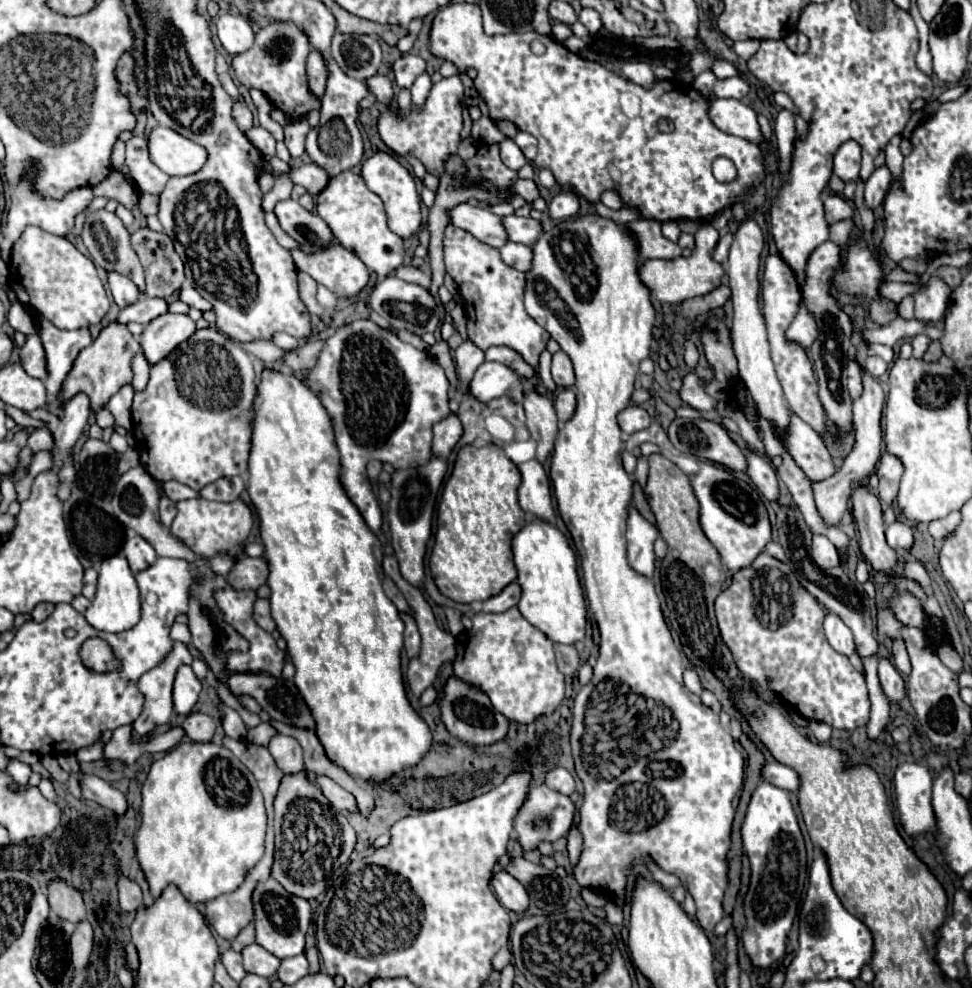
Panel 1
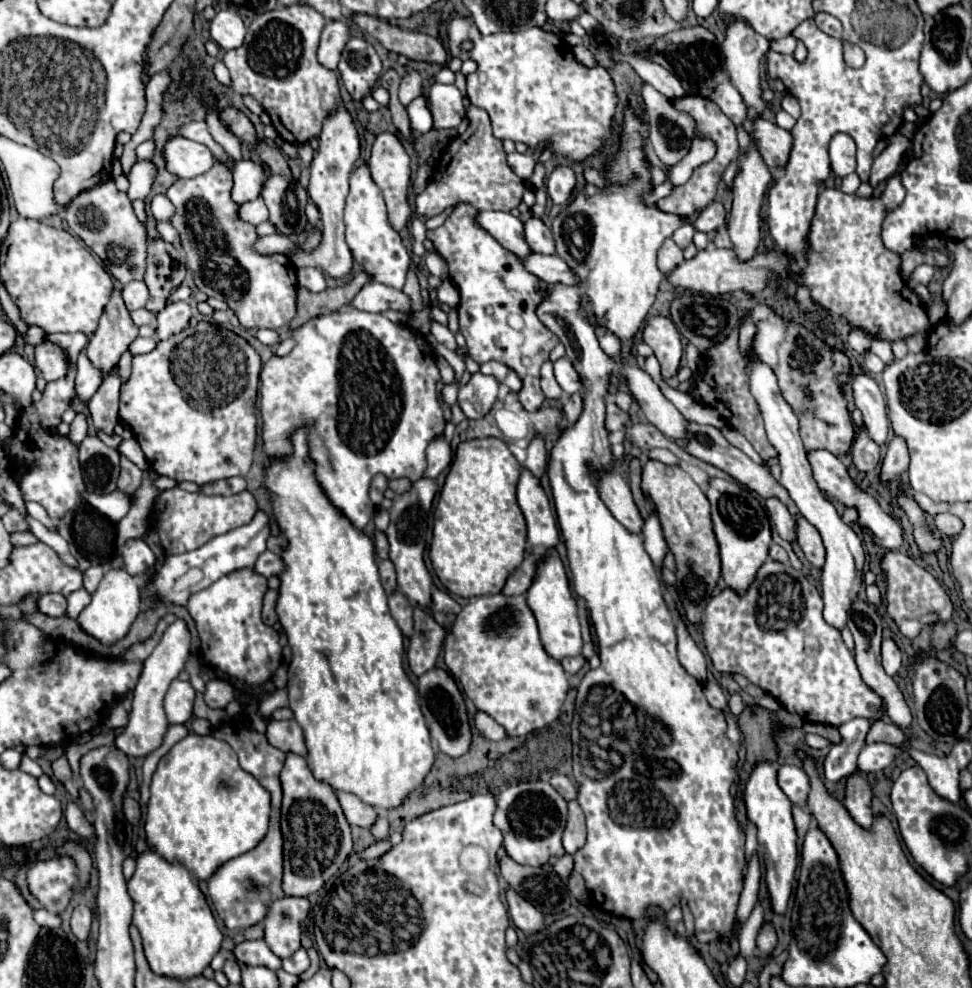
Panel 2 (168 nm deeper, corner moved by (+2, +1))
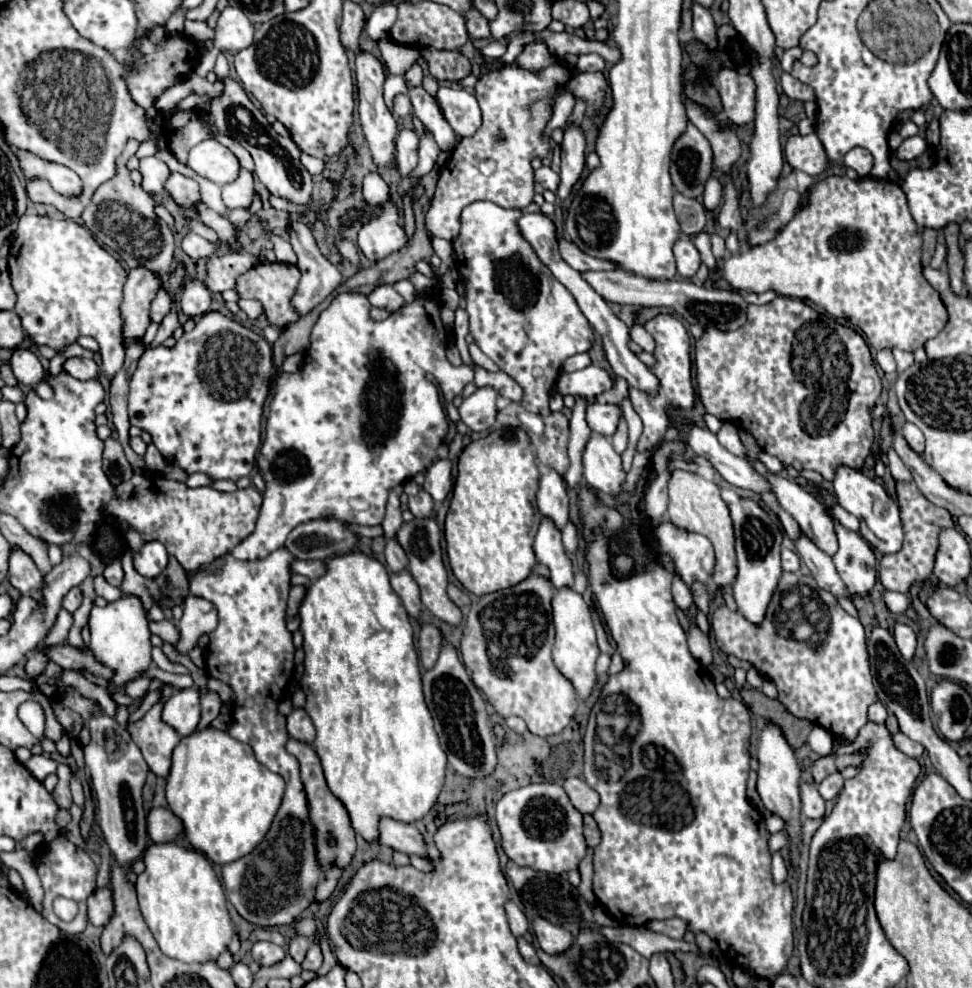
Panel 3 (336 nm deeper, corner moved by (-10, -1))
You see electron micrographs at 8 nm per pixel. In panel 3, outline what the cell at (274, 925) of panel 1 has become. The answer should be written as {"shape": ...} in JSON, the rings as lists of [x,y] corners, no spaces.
{"shape":[[[294,936],[294,938],[288,940],[288,954],[300,964],[300,962],[304,960],[310,944],[312,944],[312,942],[310,942],[306,936]]]}

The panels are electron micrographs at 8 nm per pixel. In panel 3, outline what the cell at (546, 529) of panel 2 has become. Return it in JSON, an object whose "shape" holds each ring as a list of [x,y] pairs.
{"shape":[[[544,516],[540,530],[536,534],[536,540],[534,540],[534,552],[536,552],[538,562],[550,568],[550,580],[554,588],[572,586],[572,576],[574,576],[572,563],[562,548],[560,536],[562,536],[560,528],[550,518]]]}

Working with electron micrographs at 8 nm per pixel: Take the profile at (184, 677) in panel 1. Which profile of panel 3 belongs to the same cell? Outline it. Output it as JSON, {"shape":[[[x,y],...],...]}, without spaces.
{"shape":[[[182,688],[172,694],[162,712],[162,720],[170,724],[180,736],[188,736],[200,722],[200,694],[196,688]]]}

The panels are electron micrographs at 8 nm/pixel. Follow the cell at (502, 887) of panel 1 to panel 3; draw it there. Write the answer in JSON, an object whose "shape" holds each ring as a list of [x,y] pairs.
{"shape":[[[534,916],[532,930],[540,948],[550,954],[558,954],[558,950],[566,950],[566,946],[570,946],[572,942],[572,936],[566,928],[562,928],[560,924],[552,924],[540,916]]]}

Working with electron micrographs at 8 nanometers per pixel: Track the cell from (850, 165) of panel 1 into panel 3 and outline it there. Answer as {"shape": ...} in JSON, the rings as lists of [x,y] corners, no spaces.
{"shape":[[[852,148],[852,150],[844,156],[844,166],[856,170],[858,176],[868,176],[870,170],[872,170],[870,152],[864,150],[864,148]]]}

